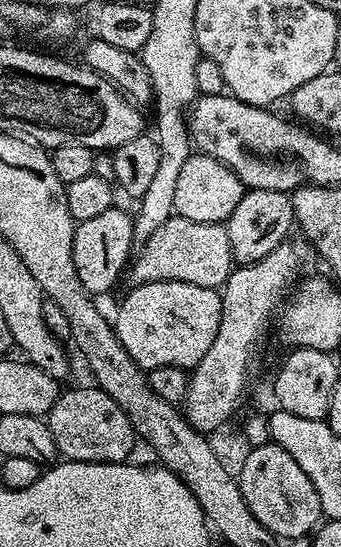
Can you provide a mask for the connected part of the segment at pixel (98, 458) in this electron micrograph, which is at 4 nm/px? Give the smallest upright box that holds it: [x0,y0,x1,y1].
[46,385,136,464]

